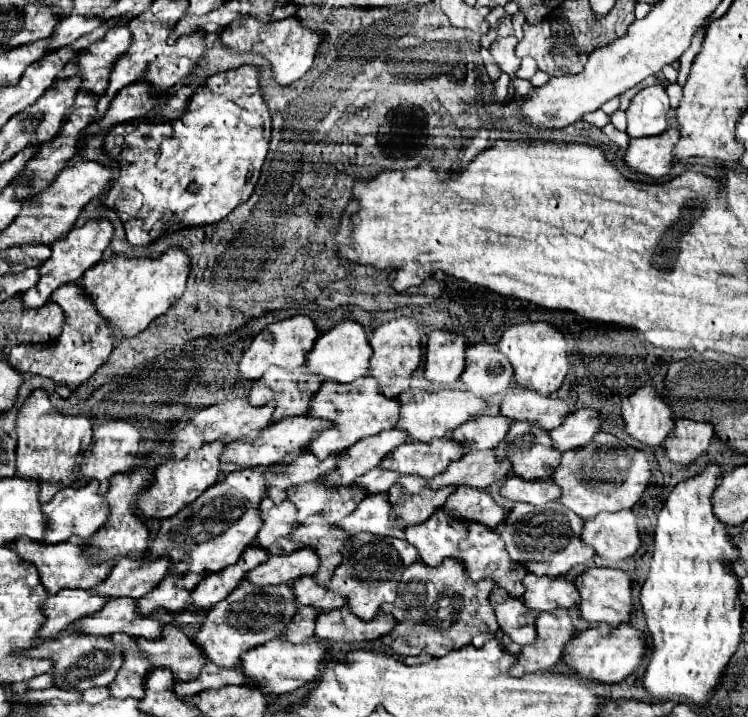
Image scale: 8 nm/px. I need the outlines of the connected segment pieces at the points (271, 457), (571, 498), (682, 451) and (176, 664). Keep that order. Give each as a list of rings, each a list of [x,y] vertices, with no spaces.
[[[298,415],[298,417],[288,417],[288,419],[272,423],[264,433],[260,433],[258,439],[240,439],[240,443],[228,443],[228,449],[220,455],[222,477],[232,471],[246,469],[246,467],[290,463],[290,459],[296,453],[300,453],[308,447],[308,443],[316,437],[316,431],[322,431],[324,427],[328,427],[328,421],[324,421],[324,419],[316,419],[312,415]]]
[[[602,431],[594,435],[592,443],[578,447],[576,451],[566,451],[562,463],[552,473],[554,483],[562,487],[562,503],[584,521],[602,511],[632,509],[648,487],[650,477],[650,463],[642,451],[626,445],[622,447],[614,435]]]
[[[676,419],[672,435],[664,439],[664,449],[668,457],[678,465],[692,463],[700,453],[708,449],[714,435],[712,423],[700,423],[692,419]]]
[[[190,637],[174,639],[174,641],[150,641],[138,639],[138,645],[144,655],[152,657],[156,667],[170,667],[176,681],[184,681],[190,675],[198,677],[198,667],[202,669],[200,661],[200,647],[192,643]]]

